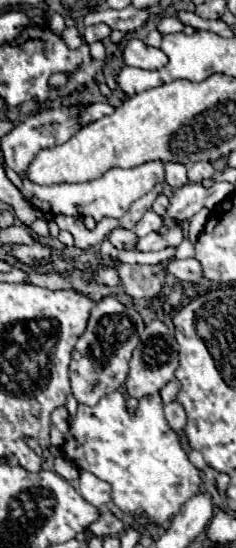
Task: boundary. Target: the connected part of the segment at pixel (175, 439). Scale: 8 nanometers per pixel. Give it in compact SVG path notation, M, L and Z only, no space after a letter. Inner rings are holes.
M111 392L97 406L79 406L71 432L65 438L63 454L77 468L87 470L113 486L113 504L127 516L147 516L153 524L165 526L179 508L199 492L199 470L189 462L177 432L165 424L159 394L145 396L135 414L127 412L121 392Z

